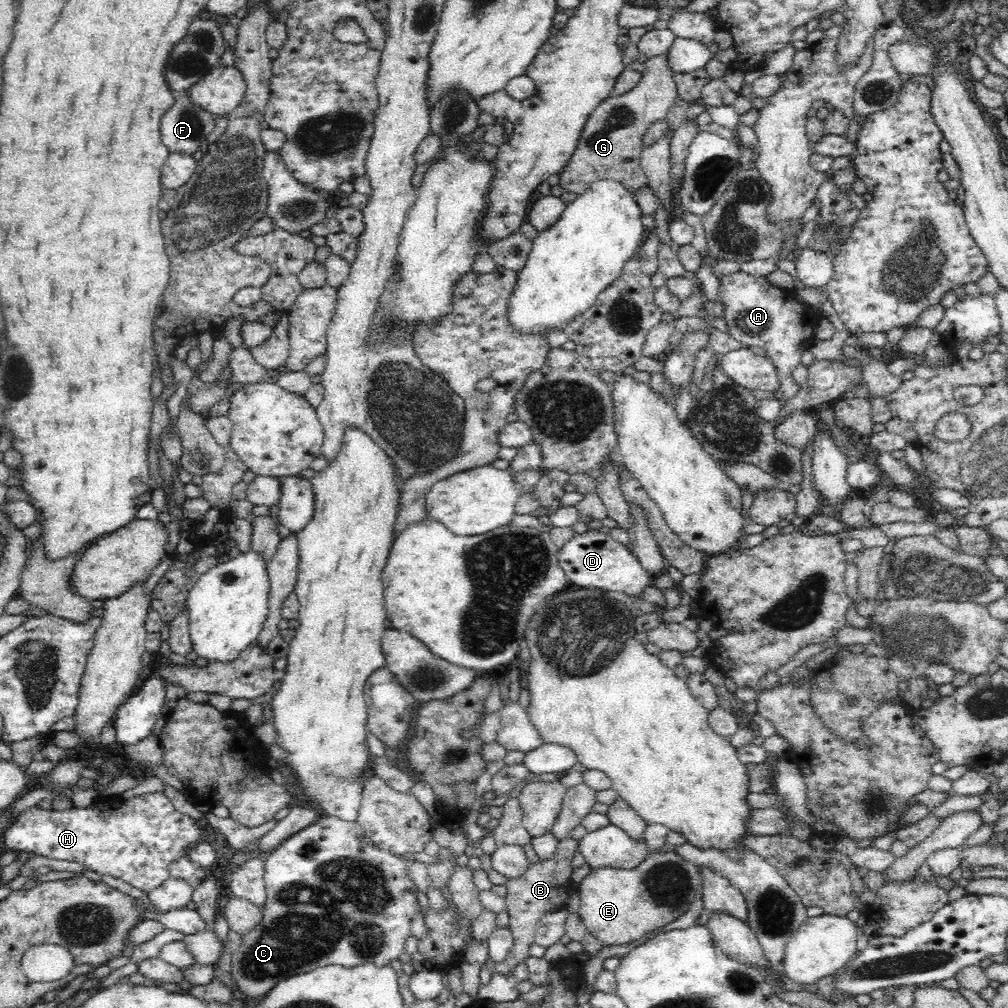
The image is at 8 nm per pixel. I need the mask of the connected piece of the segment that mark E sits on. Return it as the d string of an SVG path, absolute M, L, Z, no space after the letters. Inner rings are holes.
M652 850L651 854L640 865L632 870L622 867L594 867L578 884L575 890L579 894L579 918L585 924L588 932L595 936L603 946L622 946L646 936L648 932L658 932L666 924L680 918L696 902L694 890L700 888L701 872L699 867L691 862L686 862L674 851L660 852Z

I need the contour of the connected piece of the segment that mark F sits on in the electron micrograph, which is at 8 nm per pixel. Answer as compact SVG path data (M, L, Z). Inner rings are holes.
M188 91L184 96L176 96L174 99L162 116L162 142L168 152L192 154L204 150L207 137L214 130L216 117L196 105Z

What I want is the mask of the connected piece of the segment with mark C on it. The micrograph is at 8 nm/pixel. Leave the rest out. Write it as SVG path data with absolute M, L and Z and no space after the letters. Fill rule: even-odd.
M324 815L320 816L310 826L304 827L302 830L296 831L288 838L285 838L280 844L276 845L276 848L266 854L264 882L267 898L261 908L260 922L256 922L256 926L252 926L250 930L244 933L242 944L232 954L232 966L230 966L230 978L236 984L236 988L244 994L244 998L263 1000L279 982L286 981L290 976L294 977L296 974L305 974L308 970L316 970L316 968L331 965L348 969L361 966L364 963L376 963L379 967L384 967L388 966L388 963L398 960L400 954L405 952L404 942L411 934L410 923L418 909L416 899L418 888L410 879L402 857L380 850L374 845L368 845L368 843L364 842L364 838L365 832L358 822L348 822L332 815Z

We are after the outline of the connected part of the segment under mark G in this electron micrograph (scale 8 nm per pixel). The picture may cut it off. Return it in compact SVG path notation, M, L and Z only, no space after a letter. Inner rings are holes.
M667 54L648 59L640 83L622 97L612 96L600 103L588 118L575 154L559 173L559 185L568 192L582 194L596 179L615 179L628 191L642 188L648 182L641 167L645 130L668 114L677 99L674 72L669 68Z

